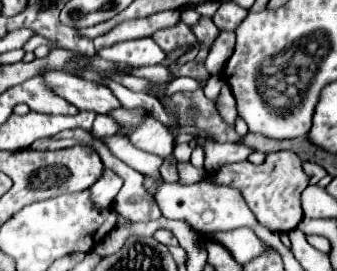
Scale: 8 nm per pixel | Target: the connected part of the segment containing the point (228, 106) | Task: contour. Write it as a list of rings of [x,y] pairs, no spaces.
[[[227,83],[221,87],[221,93],[219,93],[219,97],[217,97],[215,105],[217,105],[217,111],[219,111],[219,115],[223,117],[223,121],[225,121],[227,125],[235,127],[237,109],[235,109],[235,99],[233,99],[231,89],[229,89],[229,85],[227,85]]]

